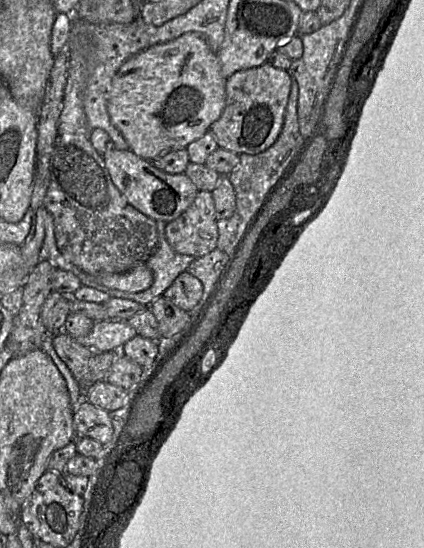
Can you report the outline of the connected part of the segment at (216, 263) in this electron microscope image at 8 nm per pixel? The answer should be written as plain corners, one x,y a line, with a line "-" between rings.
218,248
210,253
195,258
186,269
193,276
198,278
203,285
201,304
203,304
211,293
222,270
230,260
230,256

